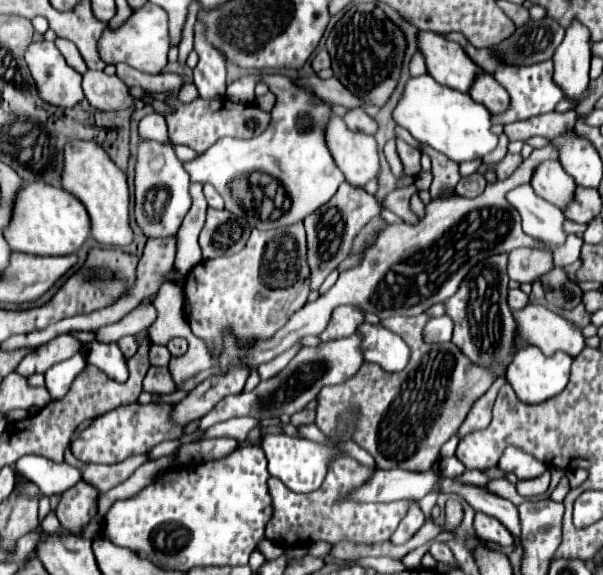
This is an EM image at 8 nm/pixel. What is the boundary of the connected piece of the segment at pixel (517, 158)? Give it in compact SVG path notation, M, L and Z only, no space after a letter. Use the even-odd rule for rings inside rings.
M507 153L507 157L495 167L495 169L497 169L497 177L499 177L499 179L507 179L507 177L521 165L521 161L523 161L521 155L511 155L511 153Z

